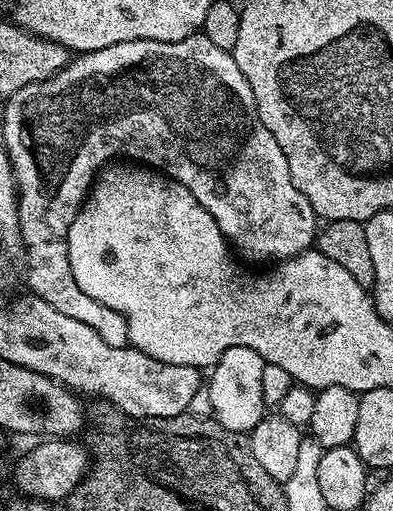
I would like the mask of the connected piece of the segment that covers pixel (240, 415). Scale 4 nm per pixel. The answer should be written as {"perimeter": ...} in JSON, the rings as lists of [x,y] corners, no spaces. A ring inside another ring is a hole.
{"perimeter":[[[234,346],[224,350],[222,357],[209,369],[208,395],[211,398],[212,416],[220,426],[233,432],[248,434],[260,423],[267,411],[260,386],[265,365],[266,361],[260,358],[260,354],[256,354],[256,350],[248,346]]]}

